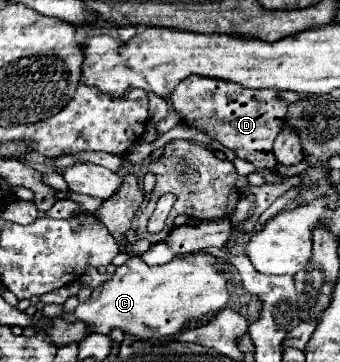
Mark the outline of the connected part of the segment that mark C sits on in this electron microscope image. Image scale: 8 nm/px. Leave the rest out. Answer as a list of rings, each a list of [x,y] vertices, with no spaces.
[[[188,254],[184,258],[174,258],[168,264],[162,266],[148,266],[142,262],[140,256],[130,256],[126,264],[116,268],[112,280],[106,284],[98,286],[92,296],[86,302],[80,302],[74,312],[62,312],[60,318],[66,322],[84,322],[88,334],[98,332],[98,334],[110,334],[114,328],[120,328],[124,334],[136,336],[136,338],[164,338],[164,336],[174,336],[178,334],[190,320],[196,320],[206,314],[216,314],[228,300],[228,290],[226,290],[226,278],[222,270],[216,266],[216,256],[210,254]]]

